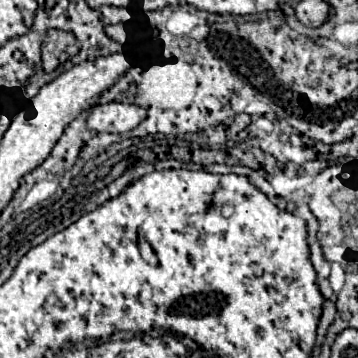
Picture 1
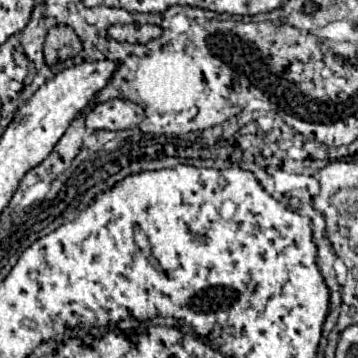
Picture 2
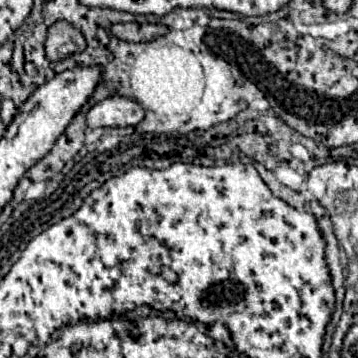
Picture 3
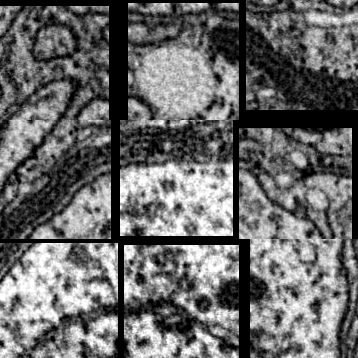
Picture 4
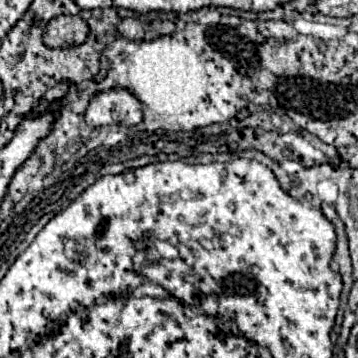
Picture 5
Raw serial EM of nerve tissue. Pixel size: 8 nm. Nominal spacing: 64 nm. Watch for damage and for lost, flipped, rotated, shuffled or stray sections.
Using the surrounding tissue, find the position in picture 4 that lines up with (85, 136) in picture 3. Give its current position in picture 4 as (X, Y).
(76, 136)

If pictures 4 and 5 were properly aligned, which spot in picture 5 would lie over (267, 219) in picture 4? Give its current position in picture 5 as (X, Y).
(273, 211)

